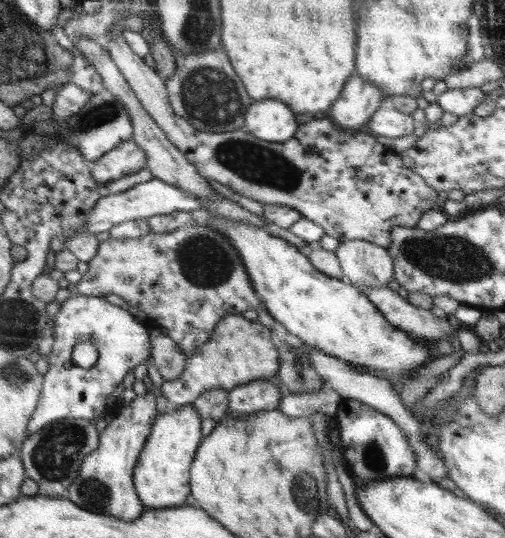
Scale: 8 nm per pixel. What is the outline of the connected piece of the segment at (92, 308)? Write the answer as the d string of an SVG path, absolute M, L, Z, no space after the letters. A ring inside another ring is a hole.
M74 293L61 304L55 316L53 345L47 356L48 372L43 376L37 410L29 420L30 434L59 418L103 418L107 412L106 394L108 400L116 403L118 396L122 396L124 374L150 358L150 336L148 330L124 308L110 304L104 297ZM82 343L92 343L98 351L98 360L92 368L76 366L71 357L74 346Z

